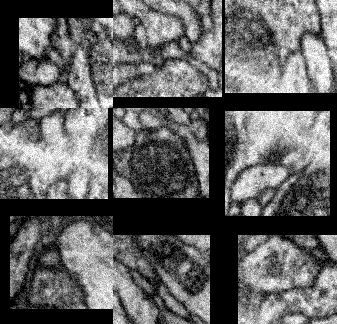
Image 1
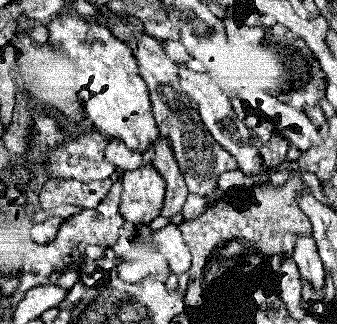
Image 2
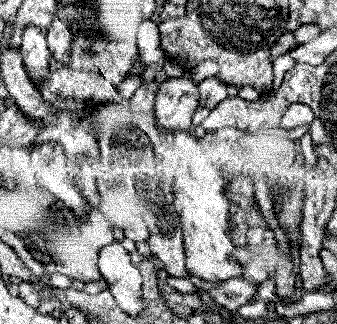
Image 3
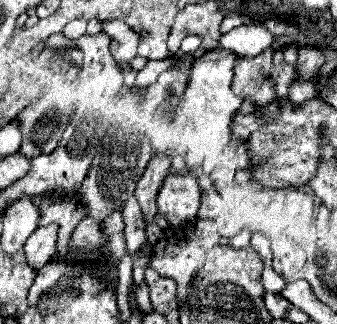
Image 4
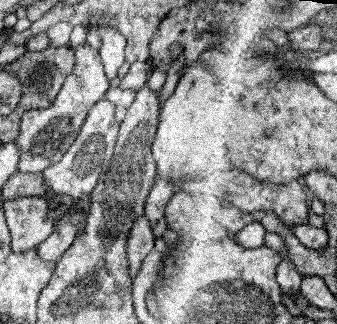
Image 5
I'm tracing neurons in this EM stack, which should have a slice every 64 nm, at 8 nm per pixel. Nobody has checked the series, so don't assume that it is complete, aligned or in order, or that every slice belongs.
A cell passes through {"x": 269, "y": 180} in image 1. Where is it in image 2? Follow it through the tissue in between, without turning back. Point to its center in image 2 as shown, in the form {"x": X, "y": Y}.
{"x": 37, "y": 300}

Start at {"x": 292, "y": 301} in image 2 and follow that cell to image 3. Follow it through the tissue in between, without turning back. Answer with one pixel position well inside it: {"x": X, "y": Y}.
{"x": 58, "y": 38}

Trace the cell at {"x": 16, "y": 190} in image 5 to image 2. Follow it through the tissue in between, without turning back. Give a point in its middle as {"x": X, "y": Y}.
{"x": 324, "y": 161}

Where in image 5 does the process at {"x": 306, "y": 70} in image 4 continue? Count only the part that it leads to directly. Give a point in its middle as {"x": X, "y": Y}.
{"x": 306, "y": 39}

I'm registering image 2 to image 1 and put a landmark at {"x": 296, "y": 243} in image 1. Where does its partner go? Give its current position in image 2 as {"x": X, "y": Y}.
{"x": 54, "y": 105}

